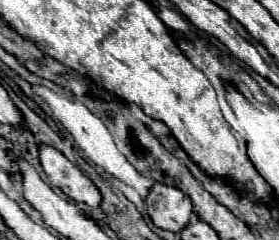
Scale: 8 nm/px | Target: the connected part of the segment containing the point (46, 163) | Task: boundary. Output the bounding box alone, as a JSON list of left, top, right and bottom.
[39,145,101,207]

